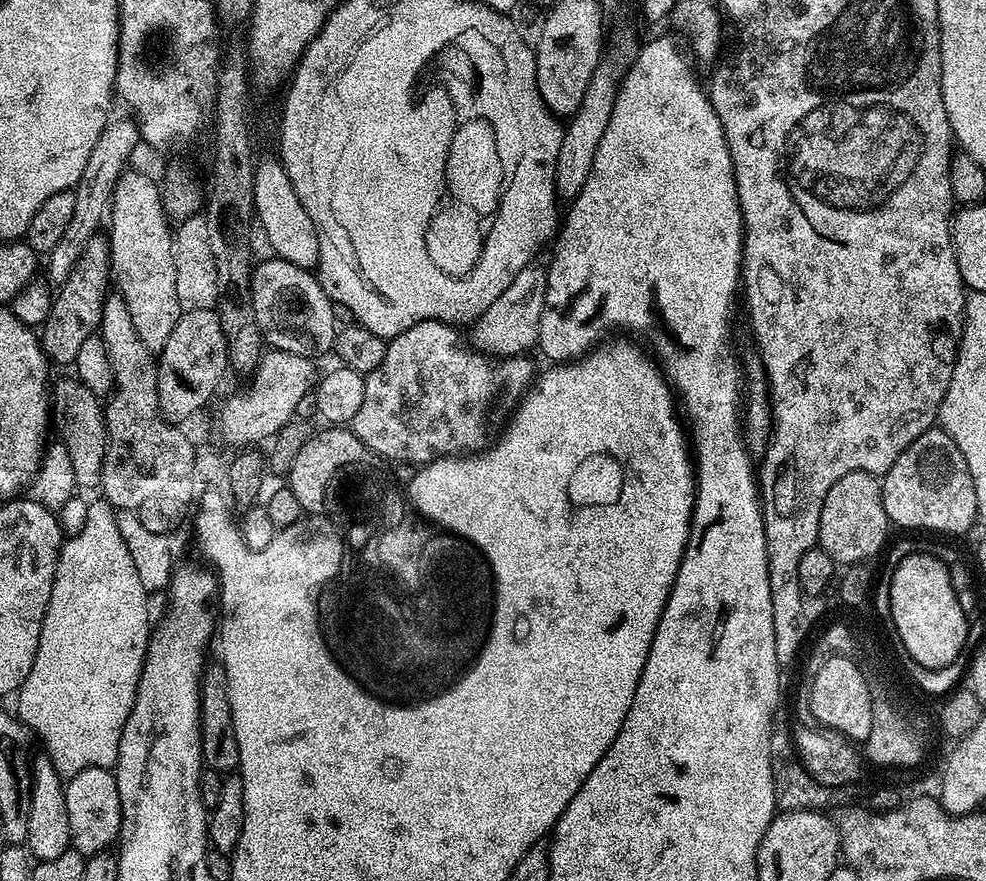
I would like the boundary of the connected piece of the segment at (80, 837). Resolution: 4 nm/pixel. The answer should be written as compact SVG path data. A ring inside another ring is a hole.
M106 768L82 770L67 777L64 797L66 818L70 818L71 847L82 853L85 858L109 851L117 843L122 826L122 802L118 798L118 782L115 775Z

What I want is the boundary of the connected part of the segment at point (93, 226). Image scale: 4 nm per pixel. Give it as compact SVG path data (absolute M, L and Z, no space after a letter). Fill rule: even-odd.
M130 118L118 122L113 121L99 136L98 142L90 152L89 161L82 170L82 178L73 189L75 194L74 213L70 218L70 225L62 234L59 244L48 253L48 277L46 278L51 285L62 286L67 282L67 278L72 275L86 244L101 229L99 226L102 220L105 221L111 207L115 184L119 176L127 169L128 160L141 140L139 125Z

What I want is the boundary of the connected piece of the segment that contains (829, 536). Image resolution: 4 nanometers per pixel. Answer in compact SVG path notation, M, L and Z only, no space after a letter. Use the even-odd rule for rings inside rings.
M873 473L846 474L830 486L820 515L820 538L818 546L837 566L868 562L871 556L885 551L884 539L888 536L890 521L880 493L882 484Z

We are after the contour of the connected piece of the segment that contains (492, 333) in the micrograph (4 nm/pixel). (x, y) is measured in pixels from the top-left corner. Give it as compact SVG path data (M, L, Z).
M533 262L524 268L518 274L518 278L514 278L514 282L506 290L502 290L502 295L494 302L494 306L490 306L490 310L486 310L471 325L472 340L481 353L492 356L520 356L523 352L528 352L537 347L540 338L540 319L542 318L542 310L544 309L544 295L546 294L546 286L548 285L548 274L543 267L539 268L539 263Z

